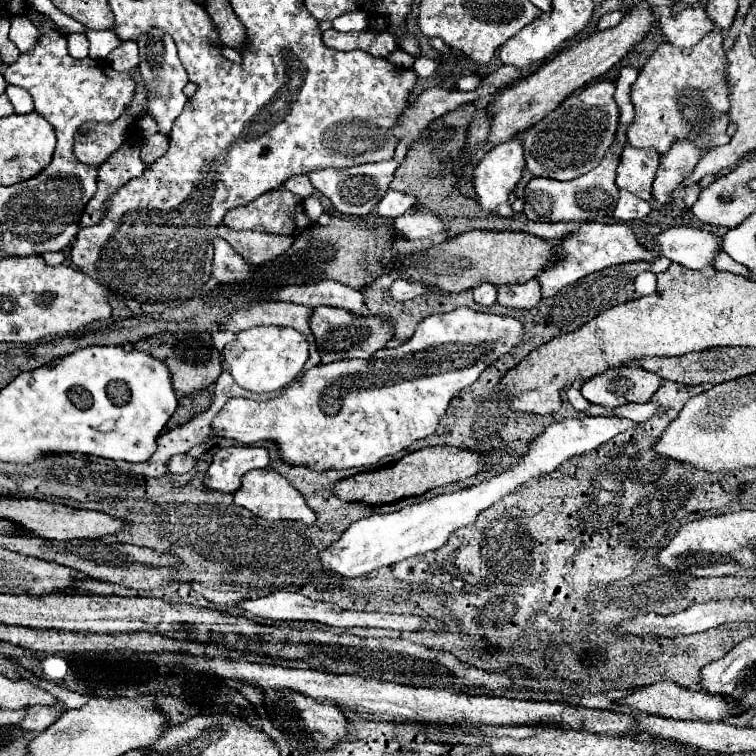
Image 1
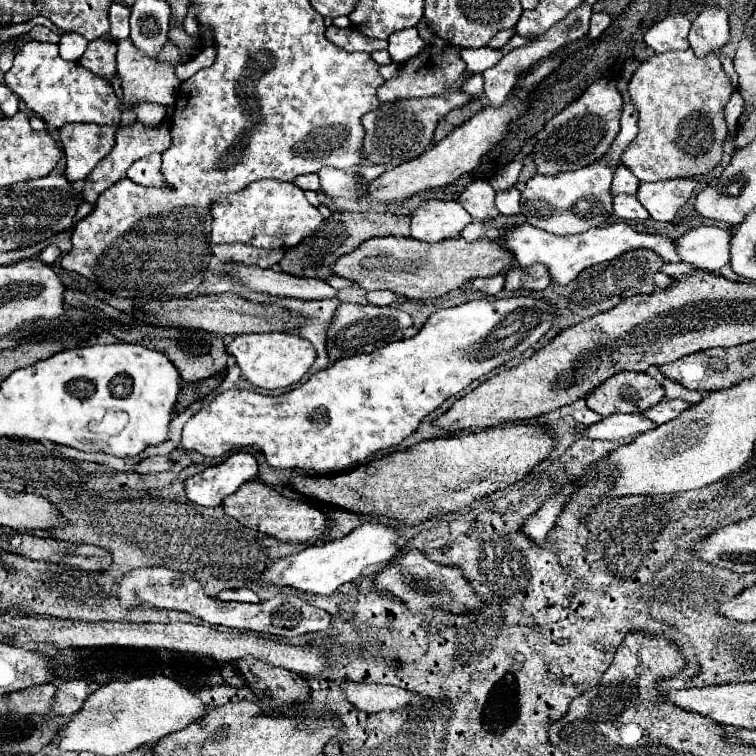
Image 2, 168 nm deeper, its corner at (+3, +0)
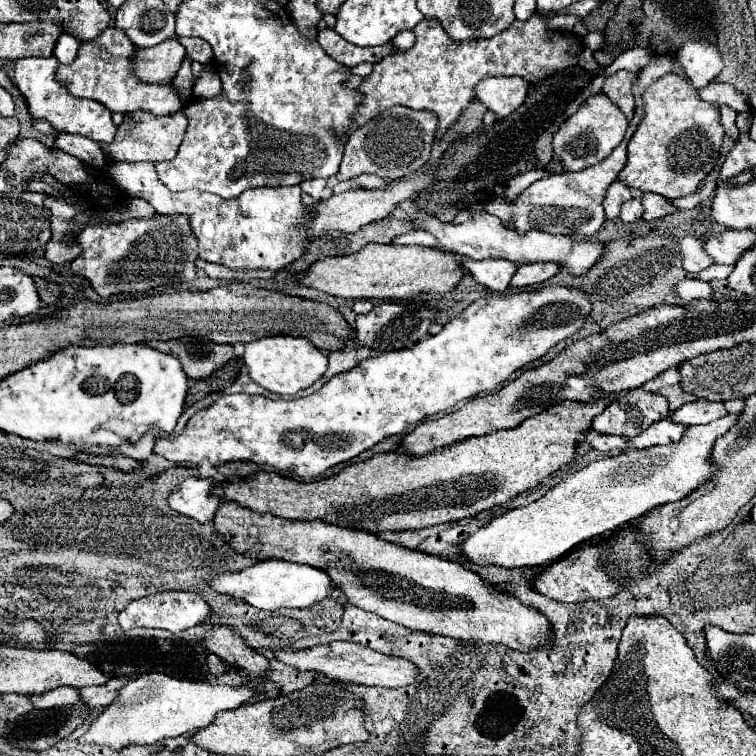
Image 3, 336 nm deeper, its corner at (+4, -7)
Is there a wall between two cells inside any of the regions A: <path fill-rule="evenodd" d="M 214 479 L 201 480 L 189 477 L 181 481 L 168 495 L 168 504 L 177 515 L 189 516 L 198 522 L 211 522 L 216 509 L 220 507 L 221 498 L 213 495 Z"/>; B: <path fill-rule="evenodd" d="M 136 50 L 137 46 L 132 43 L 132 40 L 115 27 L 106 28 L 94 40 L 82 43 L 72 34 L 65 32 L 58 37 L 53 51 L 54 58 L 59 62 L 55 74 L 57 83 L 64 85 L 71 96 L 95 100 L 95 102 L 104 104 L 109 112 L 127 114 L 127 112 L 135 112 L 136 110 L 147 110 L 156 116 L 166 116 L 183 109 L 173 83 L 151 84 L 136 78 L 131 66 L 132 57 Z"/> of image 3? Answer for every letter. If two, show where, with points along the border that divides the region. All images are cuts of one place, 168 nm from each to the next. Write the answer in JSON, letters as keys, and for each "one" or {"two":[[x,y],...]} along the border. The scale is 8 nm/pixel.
{"A":"one","B":{"two":[[80,42],[75,58],[69,63],[59,63]]}}

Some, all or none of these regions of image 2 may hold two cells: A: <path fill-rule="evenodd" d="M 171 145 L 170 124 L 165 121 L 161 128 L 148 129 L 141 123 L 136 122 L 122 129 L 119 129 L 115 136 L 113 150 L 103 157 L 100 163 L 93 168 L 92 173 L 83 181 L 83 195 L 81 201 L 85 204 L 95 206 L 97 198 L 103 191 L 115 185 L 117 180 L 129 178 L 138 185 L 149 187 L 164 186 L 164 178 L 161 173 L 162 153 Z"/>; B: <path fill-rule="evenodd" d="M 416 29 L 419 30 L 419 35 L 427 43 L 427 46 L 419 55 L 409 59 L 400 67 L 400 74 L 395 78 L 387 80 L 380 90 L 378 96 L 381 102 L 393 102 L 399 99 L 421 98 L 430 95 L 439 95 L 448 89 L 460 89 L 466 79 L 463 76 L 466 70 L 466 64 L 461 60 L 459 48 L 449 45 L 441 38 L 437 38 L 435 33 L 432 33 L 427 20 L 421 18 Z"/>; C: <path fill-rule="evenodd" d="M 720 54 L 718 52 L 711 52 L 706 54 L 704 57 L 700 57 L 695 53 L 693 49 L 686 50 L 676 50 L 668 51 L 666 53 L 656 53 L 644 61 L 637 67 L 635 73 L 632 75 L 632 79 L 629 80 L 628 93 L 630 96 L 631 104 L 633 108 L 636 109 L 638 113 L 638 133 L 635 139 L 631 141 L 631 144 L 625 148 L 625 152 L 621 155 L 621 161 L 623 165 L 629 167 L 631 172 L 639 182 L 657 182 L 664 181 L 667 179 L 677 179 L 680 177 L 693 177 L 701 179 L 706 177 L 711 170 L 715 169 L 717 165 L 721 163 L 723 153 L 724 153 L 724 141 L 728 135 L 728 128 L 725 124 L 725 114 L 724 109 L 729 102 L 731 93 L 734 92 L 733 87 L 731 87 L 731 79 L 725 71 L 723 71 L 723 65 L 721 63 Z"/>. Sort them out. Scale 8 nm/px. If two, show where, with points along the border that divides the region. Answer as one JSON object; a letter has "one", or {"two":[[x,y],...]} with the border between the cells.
{"A":{"two":[[161,153],[154,151],[137,158],[128,167],[126,177]]},"B":"one","C":"one"}

